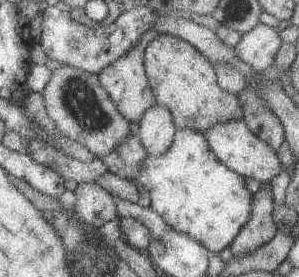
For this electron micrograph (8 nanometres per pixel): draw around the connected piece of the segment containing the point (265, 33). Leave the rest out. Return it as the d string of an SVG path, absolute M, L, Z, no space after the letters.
M259 22L255 28L242 34L241 40L234 46L234 53L258 72L273 64L283 43L277 28Z

